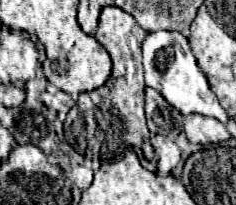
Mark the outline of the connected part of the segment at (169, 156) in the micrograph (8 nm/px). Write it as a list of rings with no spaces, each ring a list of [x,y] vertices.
[[[159,134],[151,138],[151,144],[157,154],[157,174],[167,176],[179,164],[179,148],[173,140]]]

